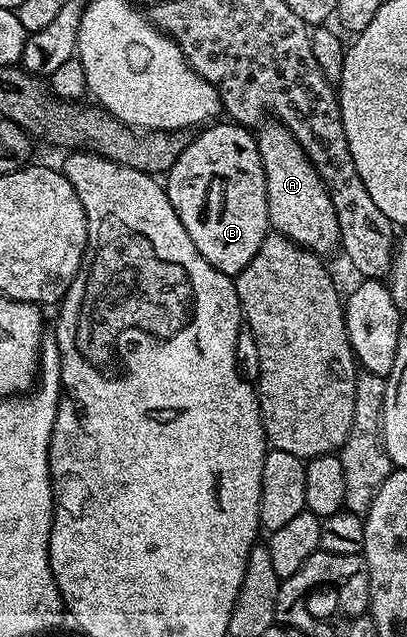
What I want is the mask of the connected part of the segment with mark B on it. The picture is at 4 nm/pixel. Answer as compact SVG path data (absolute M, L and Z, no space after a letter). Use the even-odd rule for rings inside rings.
M234 123L219 124L208 124L199 131L204 133L188 140L185 151L181 151L177 163L173 163L165 175L165 188L169 203L173 203L173 211L181 219L185 231L189 231L189 239L193 239L193 247L201 251L214 269L234 279L251 262L253 255L257 255L269 232L265 171L256 134L250 128Z

